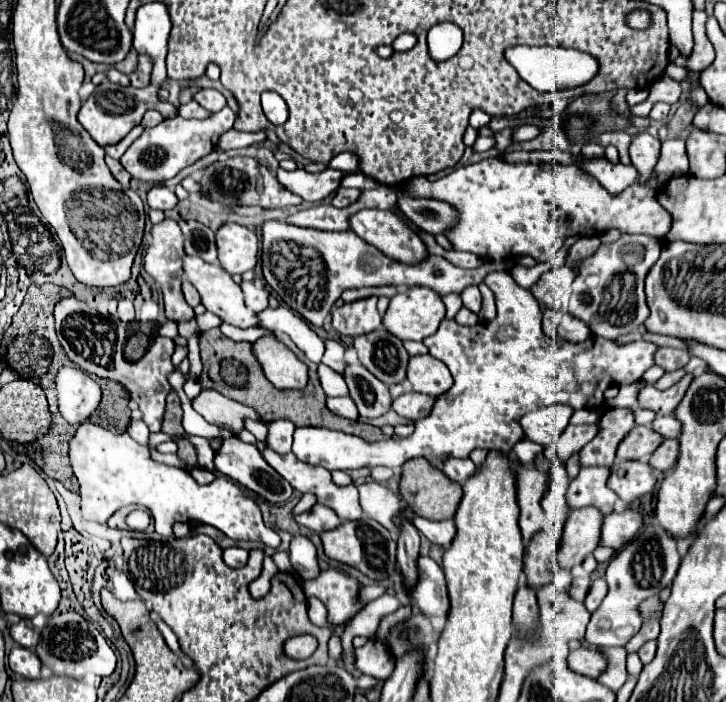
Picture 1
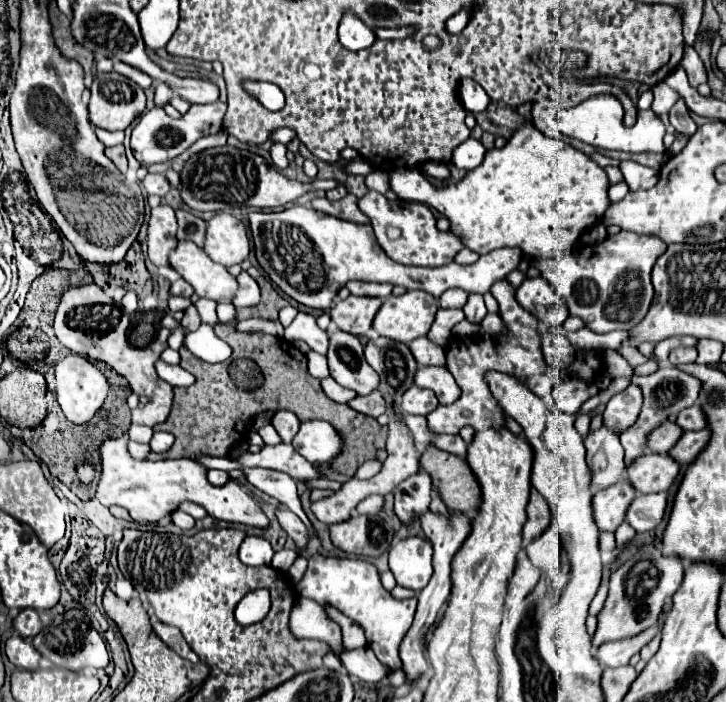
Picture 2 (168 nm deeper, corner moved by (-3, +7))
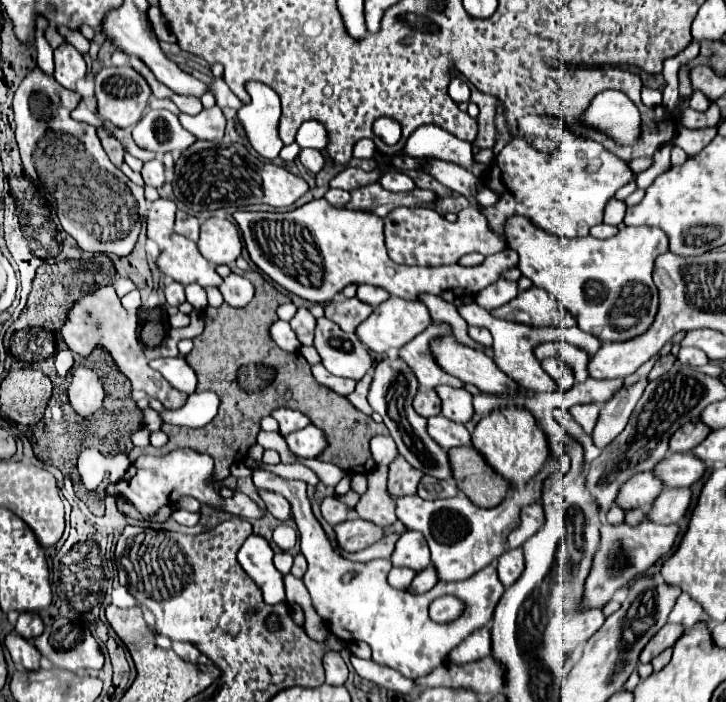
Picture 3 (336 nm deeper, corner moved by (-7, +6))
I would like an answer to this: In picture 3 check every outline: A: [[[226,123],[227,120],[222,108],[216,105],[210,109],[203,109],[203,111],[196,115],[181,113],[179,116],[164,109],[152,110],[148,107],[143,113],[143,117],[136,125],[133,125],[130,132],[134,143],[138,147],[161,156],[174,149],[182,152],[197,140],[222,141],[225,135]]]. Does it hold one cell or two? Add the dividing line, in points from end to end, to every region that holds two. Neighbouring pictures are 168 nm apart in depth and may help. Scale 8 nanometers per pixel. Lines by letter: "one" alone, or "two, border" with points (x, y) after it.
A: two, border (179, 116), (179, 122), (196, 140)

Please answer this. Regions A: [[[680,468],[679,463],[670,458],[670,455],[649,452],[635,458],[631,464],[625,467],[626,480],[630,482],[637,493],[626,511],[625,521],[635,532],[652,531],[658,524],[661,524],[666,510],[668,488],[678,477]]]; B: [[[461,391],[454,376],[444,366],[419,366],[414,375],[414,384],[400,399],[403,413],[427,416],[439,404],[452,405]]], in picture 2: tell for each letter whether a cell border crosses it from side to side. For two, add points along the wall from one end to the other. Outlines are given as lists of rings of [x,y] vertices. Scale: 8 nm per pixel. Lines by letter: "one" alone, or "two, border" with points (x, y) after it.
A: two, border (666, 492), (651, 493), (637, 493)
B: two, border (414, 384), (430, 389), (439, 403)

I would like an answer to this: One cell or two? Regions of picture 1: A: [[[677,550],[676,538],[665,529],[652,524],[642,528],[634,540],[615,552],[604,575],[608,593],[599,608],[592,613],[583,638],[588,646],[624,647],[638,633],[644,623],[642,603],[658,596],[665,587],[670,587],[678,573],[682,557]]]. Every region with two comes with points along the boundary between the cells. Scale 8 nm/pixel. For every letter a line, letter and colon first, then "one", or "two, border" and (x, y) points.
A: one

